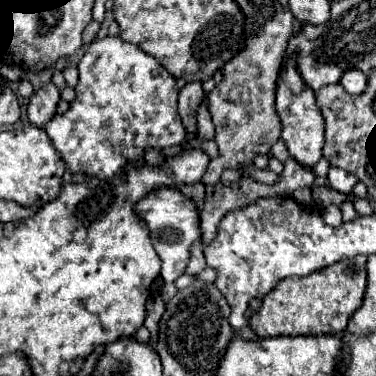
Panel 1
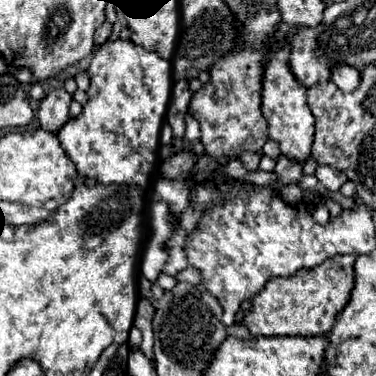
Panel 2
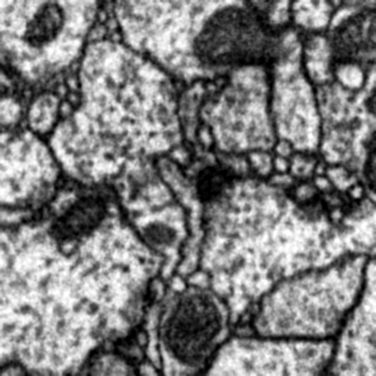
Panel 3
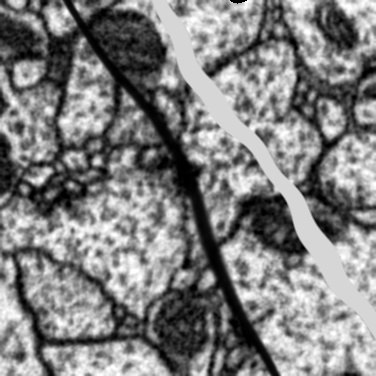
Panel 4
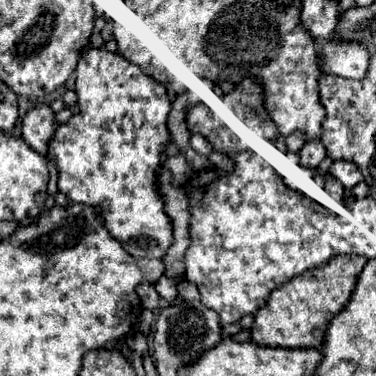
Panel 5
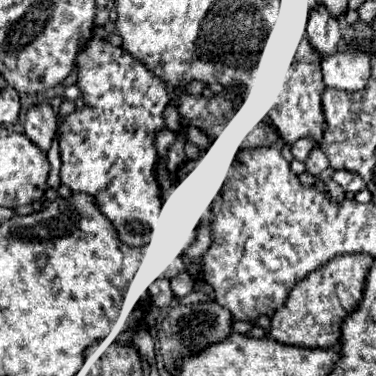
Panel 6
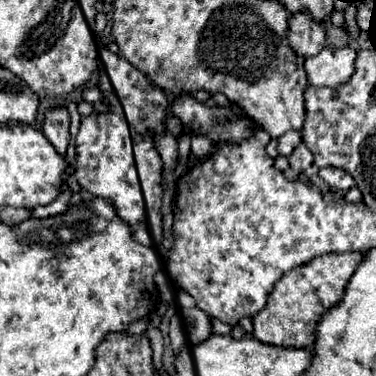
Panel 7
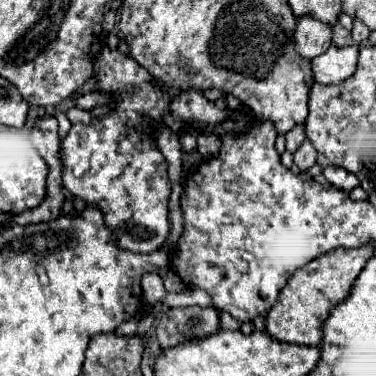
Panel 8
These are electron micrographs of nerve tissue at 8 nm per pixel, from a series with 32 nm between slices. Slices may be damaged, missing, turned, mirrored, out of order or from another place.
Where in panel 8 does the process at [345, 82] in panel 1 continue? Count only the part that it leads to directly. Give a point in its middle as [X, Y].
[337, 66]

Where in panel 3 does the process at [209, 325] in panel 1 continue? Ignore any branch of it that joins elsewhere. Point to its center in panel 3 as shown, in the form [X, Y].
[196, 324]

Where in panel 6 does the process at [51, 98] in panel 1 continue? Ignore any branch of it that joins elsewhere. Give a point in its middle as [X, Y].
[42, 122]

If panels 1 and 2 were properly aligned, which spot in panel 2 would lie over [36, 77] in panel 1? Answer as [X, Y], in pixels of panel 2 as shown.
[46, 78]

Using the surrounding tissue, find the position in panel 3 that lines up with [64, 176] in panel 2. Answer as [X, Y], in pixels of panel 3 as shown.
[50, 175]

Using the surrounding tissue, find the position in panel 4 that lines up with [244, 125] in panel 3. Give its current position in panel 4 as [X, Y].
[140, 120]

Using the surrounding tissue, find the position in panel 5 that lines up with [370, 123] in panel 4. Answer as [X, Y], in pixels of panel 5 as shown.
[0, 127]

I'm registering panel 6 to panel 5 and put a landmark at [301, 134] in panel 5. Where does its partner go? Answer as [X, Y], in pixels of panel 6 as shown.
[306, 145]

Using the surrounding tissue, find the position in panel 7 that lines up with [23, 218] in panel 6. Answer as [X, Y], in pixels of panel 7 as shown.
[44, 218]

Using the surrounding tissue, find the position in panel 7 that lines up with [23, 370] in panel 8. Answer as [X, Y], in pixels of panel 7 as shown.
[32, 367]

